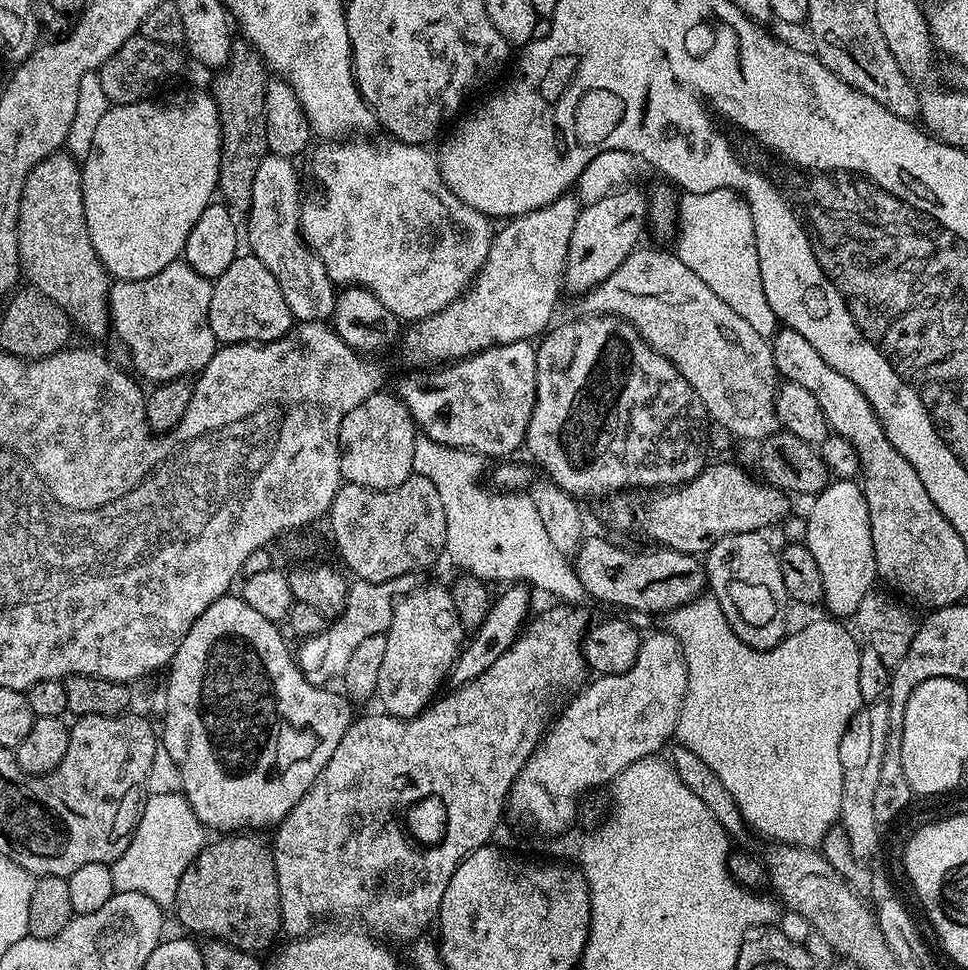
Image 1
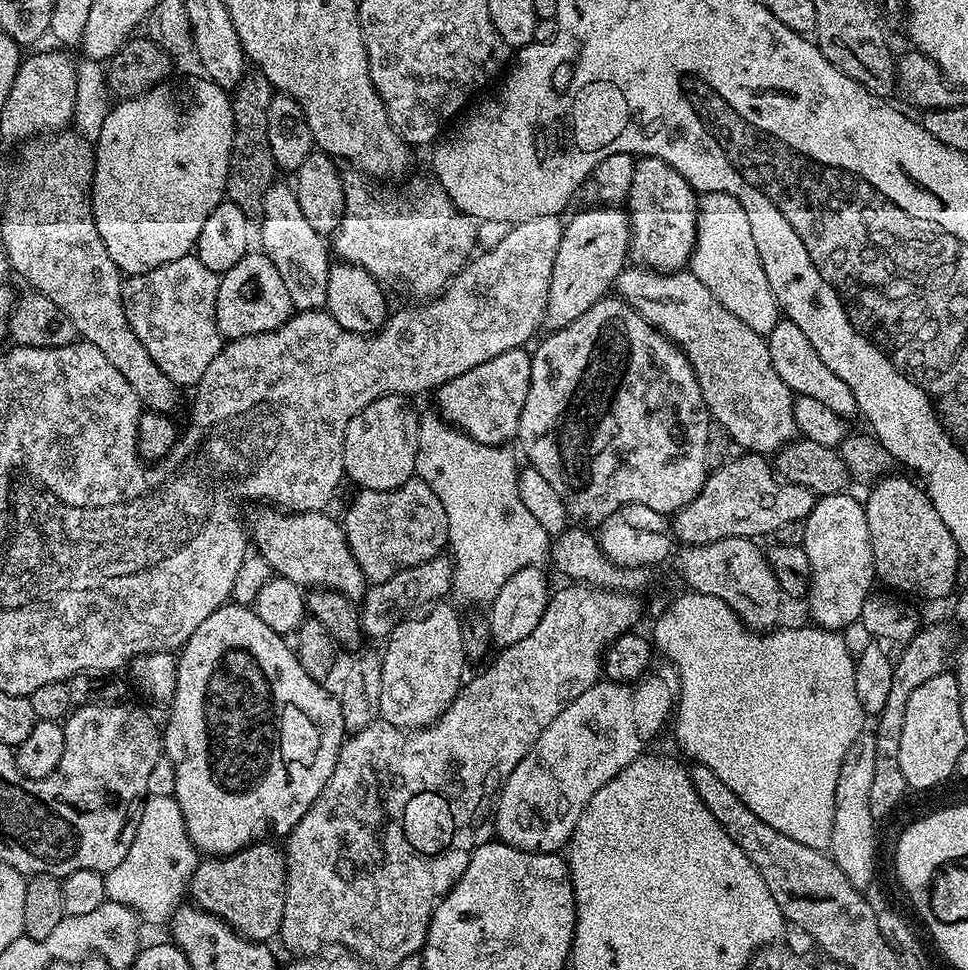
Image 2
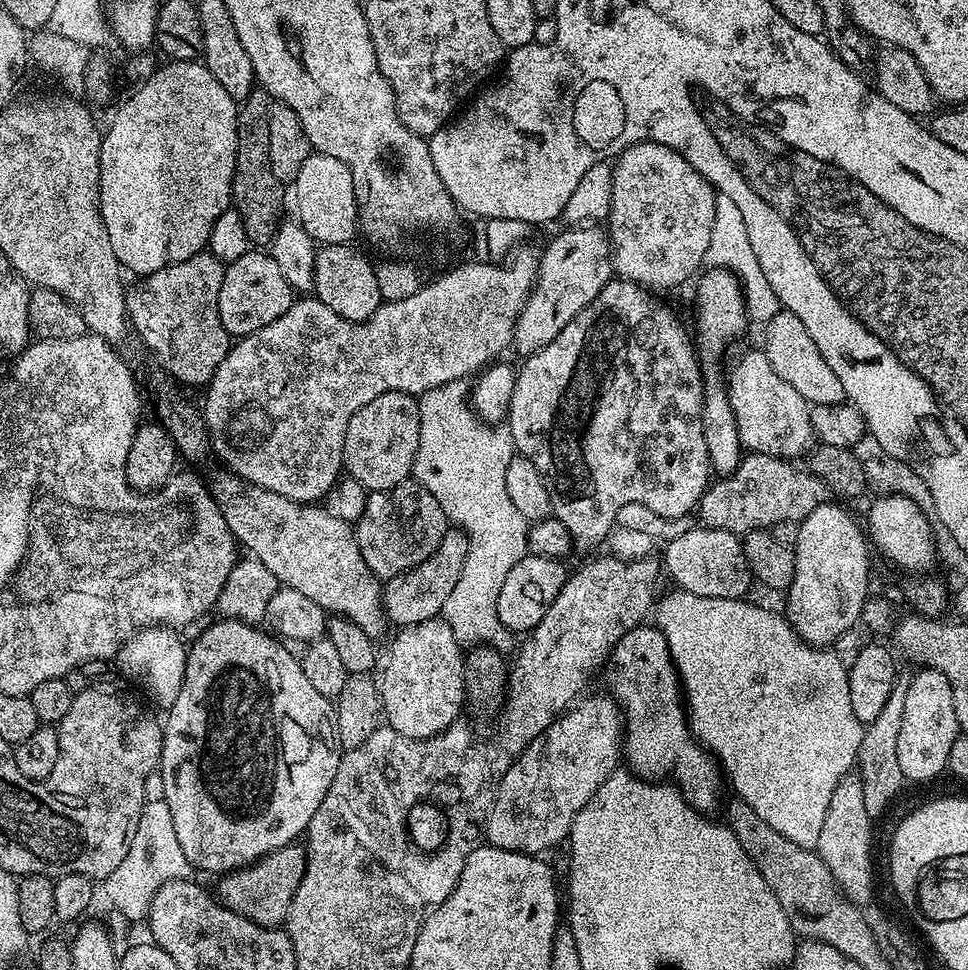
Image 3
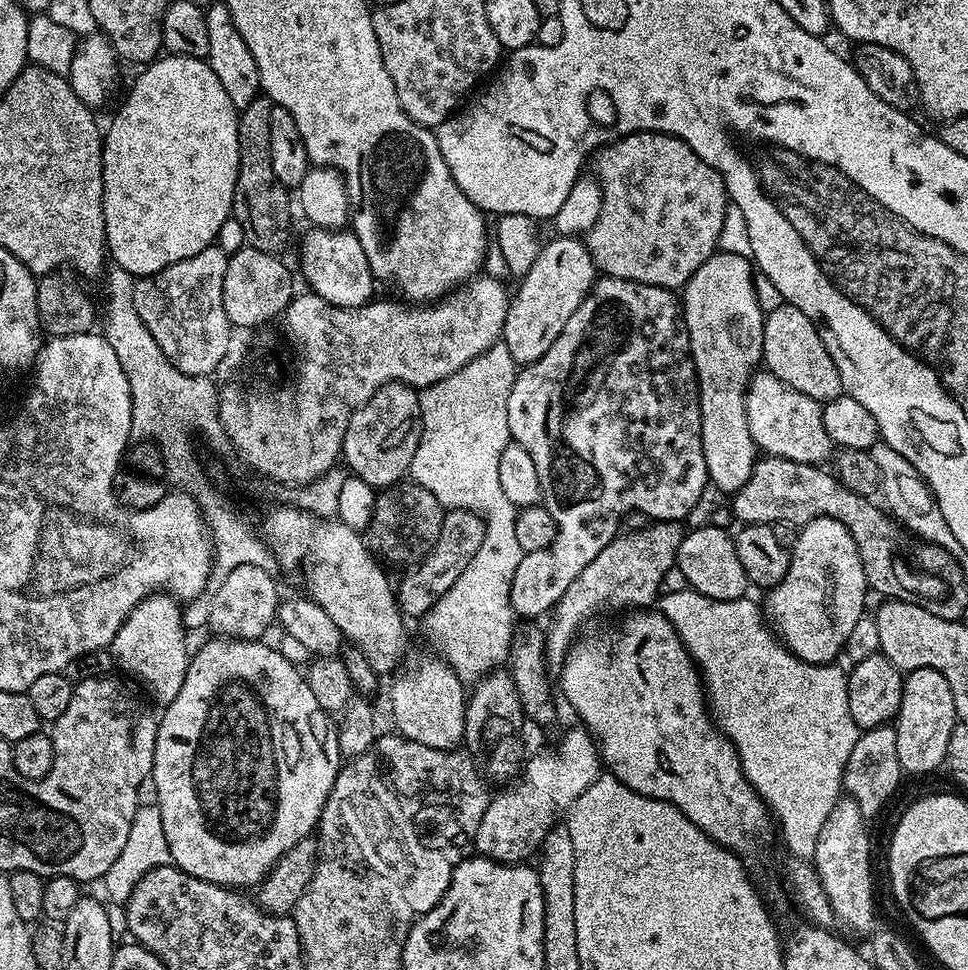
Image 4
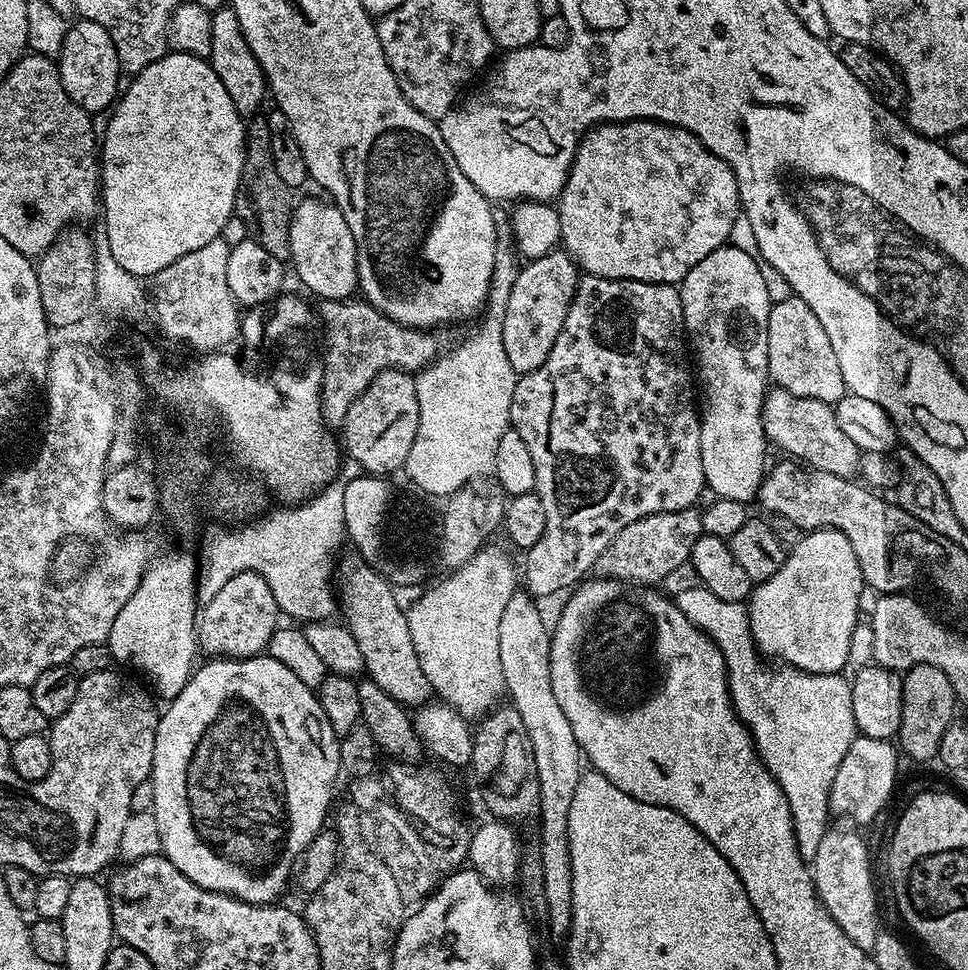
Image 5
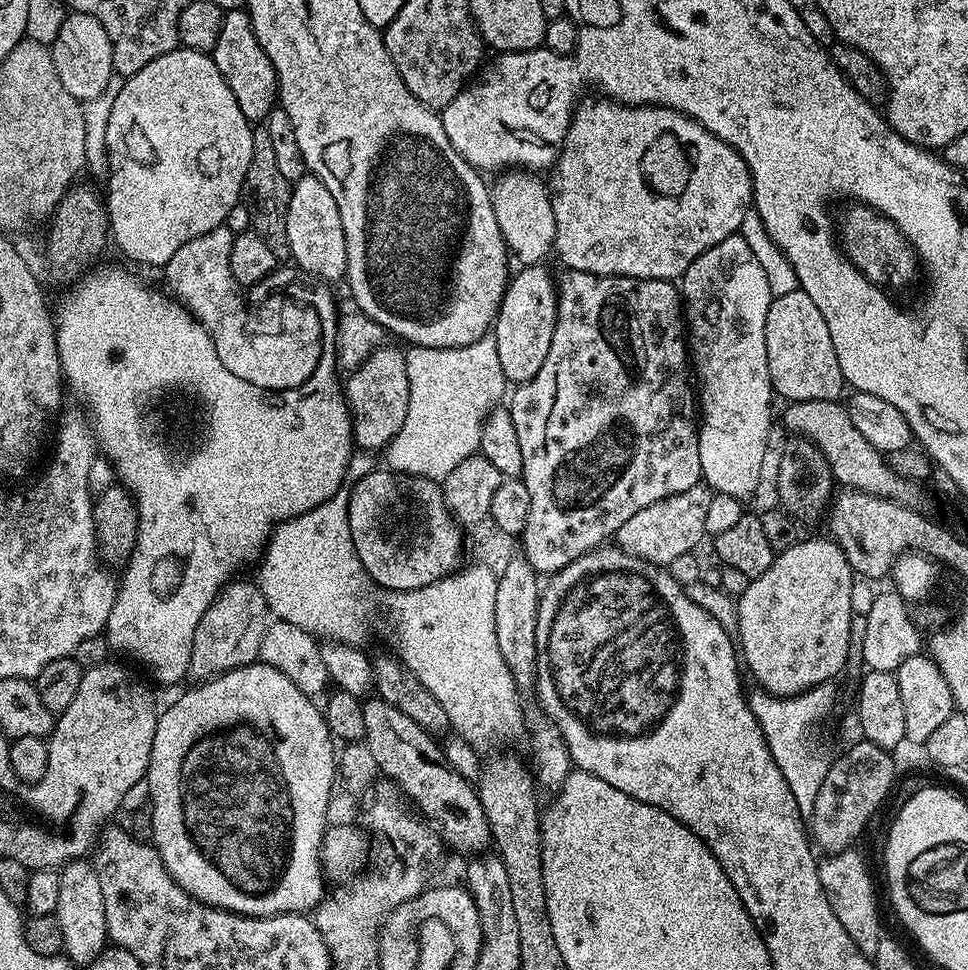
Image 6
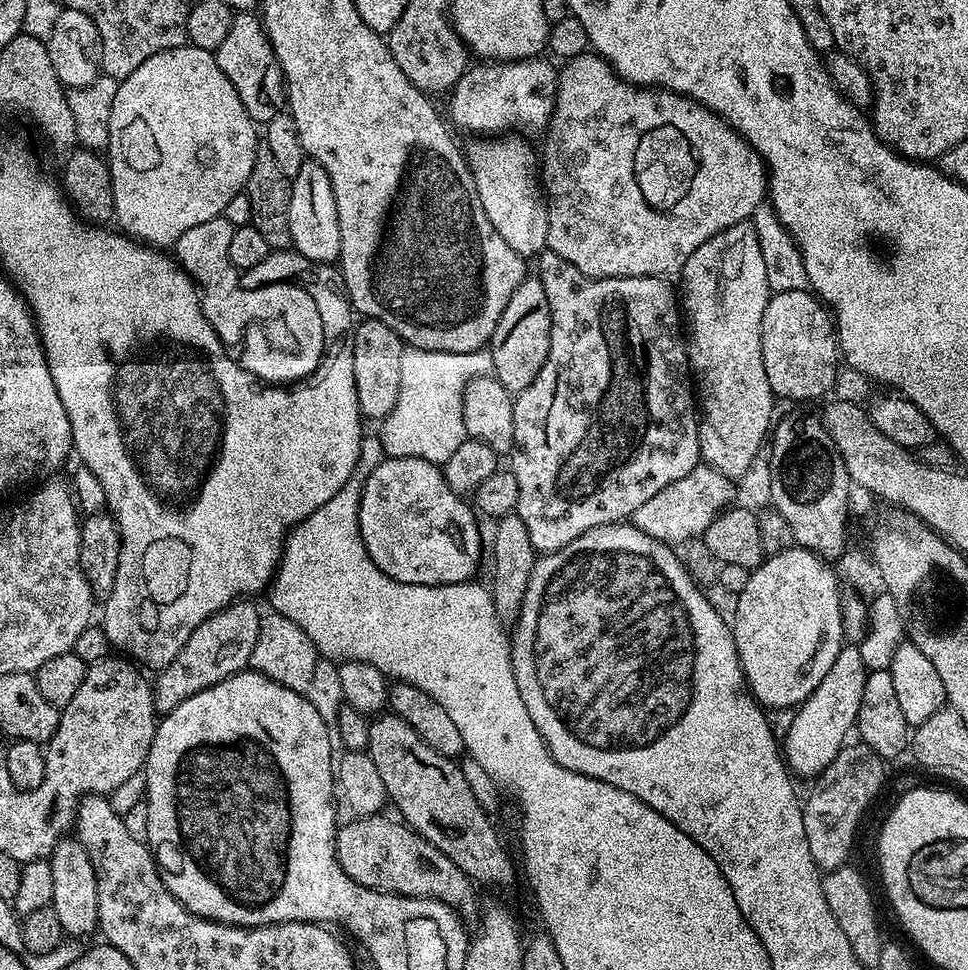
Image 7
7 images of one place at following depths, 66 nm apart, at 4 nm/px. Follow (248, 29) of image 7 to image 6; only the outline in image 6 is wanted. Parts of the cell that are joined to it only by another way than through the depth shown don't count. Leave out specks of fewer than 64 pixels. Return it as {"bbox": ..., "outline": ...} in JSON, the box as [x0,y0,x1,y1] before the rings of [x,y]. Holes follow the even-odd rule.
{"bbox":[210,7,278,122],"outline":[[[243,7],[225,11],[222,30],[218,30],[218,42],[214,42],[214,50],[210,55],[218,66],[218,74],[226,78],[226,86],[230,86],[234,102],[238,102],[238,110],[242,110],[250,122],[267,121],[268,115],[278,104],[276,71],[262,46],[258,46],[258,38],[254,38],[252,23]]]}

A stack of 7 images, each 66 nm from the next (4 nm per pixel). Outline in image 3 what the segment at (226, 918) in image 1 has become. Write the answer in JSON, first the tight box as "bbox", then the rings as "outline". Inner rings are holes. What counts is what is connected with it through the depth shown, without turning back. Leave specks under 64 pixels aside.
{"bbox":[214,842,307,928],"outline":[[[293,842],[266,854],[261,860],[255,860],[245,868],[223,873],[219,877],[220,885],[214,888],[214,892],[220,903],[237,912],[239,916],[245,916],[247,920],[261,924],[263,928],[276,928],[288,919],[290,902],[294,902],[298,882],[302,880],[307,865],[305,849]]]}

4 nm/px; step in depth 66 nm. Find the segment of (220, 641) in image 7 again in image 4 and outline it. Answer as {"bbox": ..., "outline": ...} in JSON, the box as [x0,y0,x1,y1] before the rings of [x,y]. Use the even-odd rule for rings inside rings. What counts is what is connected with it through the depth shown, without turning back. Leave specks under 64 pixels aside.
{"bbox":[208,564,282,640],"outline":[[[243,564],[234,570],[225,580],[219,581],[216,597],[212,600],[212,609],[208,612],[208,624],[215,635],[230,640],[260,640],[278,616],[282,595],[276,589],[273,573],[262,566]]]}

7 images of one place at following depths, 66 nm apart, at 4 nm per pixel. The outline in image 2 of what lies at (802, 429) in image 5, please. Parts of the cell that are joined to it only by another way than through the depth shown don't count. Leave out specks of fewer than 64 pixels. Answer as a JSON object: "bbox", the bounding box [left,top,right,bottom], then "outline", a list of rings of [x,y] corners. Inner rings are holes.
{"bbox":[614,266,797,454],"outline":[[[628,266],[620,273],[620,277],[616,279],[614,285],[615,295],[631,306],[634,310],[638,310],[638,314],[642,314],[642,318],[646,318],[646,322],[650,322],[656,328],[659,328],[672,343],[684,351],[684,356],[690,362],[690,366],[696,375],[698,386],[702,390],[702,398],[708,407],[708,415],[713,421],[716,420],[722,427],[728,431],[728,436],[734,443],[740,447],[740,450],[747,450],[752,454],[774,454],[784,444],[788,444],[797,435],[797,427],[795,424],[795,416],[792,413],[794,393],[788,389],[786,382],[782,382],[782,378],[778,378],[778,370],[774,370],[774,366],[768,357],[767,339],[758,334],[754,334],[754,330],[750,330],[750,326],[746,326],[746,322],[742,322],[738,318],[734,318],[734,314],[730,314],[730,310],[726,310],[716,301],[714,294],[710,294],[710,290],[706,290],[706,286],[702,286],[702,282],[698,282],[698,278],[690,270],[681,270],[679,272],[656,272],[653,268],[645,268],[643,266]]]}

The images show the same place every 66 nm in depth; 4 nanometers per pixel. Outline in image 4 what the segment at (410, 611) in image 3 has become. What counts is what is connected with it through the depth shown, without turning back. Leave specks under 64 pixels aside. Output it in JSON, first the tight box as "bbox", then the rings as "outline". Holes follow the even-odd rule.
{"bbox":[398,510,484,618],"outline":[[[463,510],[445,511],[438,542],[423,560],[411,570],[405,571],[408,573],[405,574],[404,581],[398,584],[398,601],[405,617],[422,618],[432,609],[434,602],[438,602],[438,598],[442,598],[442,594],[446,594],[446,590],[450,590],[450,586],[458,582],[462,570],[470,566],[470,558],[478,554],[478,546],[482,546],[483,537],[484,521],[479,516]]]}

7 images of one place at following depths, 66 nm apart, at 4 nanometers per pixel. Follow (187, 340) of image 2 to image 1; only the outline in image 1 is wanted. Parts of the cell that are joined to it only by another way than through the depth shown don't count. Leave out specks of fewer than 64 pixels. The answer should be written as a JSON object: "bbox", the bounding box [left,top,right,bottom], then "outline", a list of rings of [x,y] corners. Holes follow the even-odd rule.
{"bbox":[109,259,218,382],"outline":[[[183,259],[175,260],[150,278],[116,280],[109,287],[110,324],[114,336],[116,332],[117,338],[128,347],[137,377],[163,382],[203,372],[218,347],[208,321],[211,293],[212,280],[198,274]]]}

